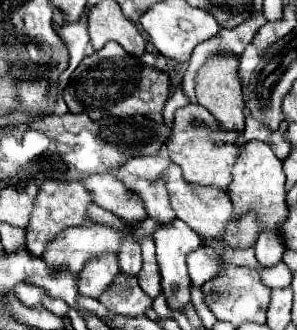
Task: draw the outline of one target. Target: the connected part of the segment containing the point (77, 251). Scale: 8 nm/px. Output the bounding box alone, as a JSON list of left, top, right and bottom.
[42,227,122,275]

